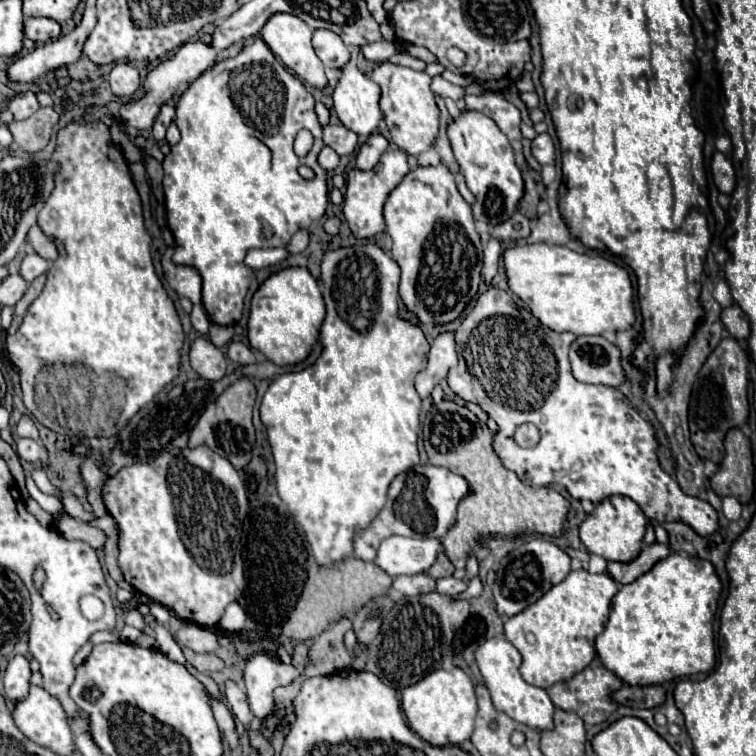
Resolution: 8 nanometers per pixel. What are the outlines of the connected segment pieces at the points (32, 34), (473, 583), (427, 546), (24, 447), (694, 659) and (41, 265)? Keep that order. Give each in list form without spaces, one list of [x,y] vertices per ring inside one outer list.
[[[26,18],[24,36],[36,44],[52,42],[52,40],[60,38],[60,26],[58,26],[58,22],[50,20],[50,18]]]
[[[474,576],[468,582],[468,588],[464,592],[460,592],[458,596],[454,596],[454,600],[472,600],[472,598],[478,598],[480,594],[482,594],[482,580],[480,580],[480,576]]]
[[[388,536],[380,544],[380,550],[374,562],[388,576],[420,574],[434,564],[438,548],[440,548],[440,540],[436,538]]]
[[[20,438],[16,442],[16,452],[22,460],[28,460],[28,462],[46,462],[48,460],[46,448],[40,442],[30,440],[30,438]]]
[[[670,554],[656,562],[646,574],[630,584],[624,584],[614,596],[616,600],[612,600],[610,620],[604,632],[596,638],[596,654],[602,666],[630,686],[654,686],[680,676],[712,671],[716,666],[717,654],[712,620],[718,608],[720,592],[720,578],[708,560]]]
[[[28,252],[28,254],[24,256],[22,264],[20,264],[20,276],[22,276],[26,282],[32,282],[32,280],[38,278],[40,274],[44,274],[44,272],[48,270],[48,266],[50,266],[48,260],[44,260],[44,258]]]

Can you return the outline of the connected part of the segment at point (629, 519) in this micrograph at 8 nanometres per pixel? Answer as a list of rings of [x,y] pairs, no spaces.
[[[610,496],[596,504],[588,518],[580,524],[580,540],[590,554],[598,554],[606,560],[628,562],[628,558],[636,558],[636,554],[640,552],[644,530],[646,518],[640,506],[636,506],[636,502],[628,496]]]

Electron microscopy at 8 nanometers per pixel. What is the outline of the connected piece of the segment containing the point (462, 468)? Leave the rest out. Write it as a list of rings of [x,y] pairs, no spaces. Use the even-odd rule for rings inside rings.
[[[446,400],[434,404],[424,418],[422,430],[428,462],[464,476],[470,486],[470,492],[458,504],[454,526],[442,538],[444,552],[454,568],[464,568],[468,550],[476,544],[478,536],[504,538],[516,532],[540,532],[548,536],[560,534],[568,512],[568,500],[548,486],[528,486],[514,472],[506,470],[492,450],[492,434],[488,426],[480,422],[466,406],[458,406],[456,402]]]

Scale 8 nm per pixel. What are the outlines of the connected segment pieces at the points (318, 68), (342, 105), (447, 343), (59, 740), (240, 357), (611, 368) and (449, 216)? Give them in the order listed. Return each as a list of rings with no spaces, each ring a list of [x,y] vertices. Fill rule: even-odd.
[[[276,12],[272,14],[272,18],[262,26],[260,36],[264,38],[264,42],[270,46],[270,50],[276,54],[276,58],[280,58],[290,70],[294,70],[298,74],[298,78],[302,78],[304,82],[308,82],[310,86],[316,88],[324,88],[326,86],[326,74],[324,74],[324,66],[320,62],[320,58],[316,56],[314,48],[312,48],[312,30],[310,26],[296,18],[294,14],[286,14],[286,12]]]
[[[354,48],[350,62],[340,70],[340,80],[334,88],[332,100],[340,122],[366,138],[376,132],[378,122],[382,120],[378,106],[380,88],[358,70],[356,58],[358,50]]]
[[[442,332],[430,346],[428,354],[428,366],[416,374],[416,390],[420,398],[430,396],[432,388],[446,378],[448,370],[456,366],[458,362],[458,352],[454,346],[454,334],[452,332]]]
[[[30,684],[28,696],[14,704],[12,716],[14,716],[14,724],[18,726],[18,730],[24,736],[28,736],[32,742],[36,742],[40,746],[48,746],[56,754],[72,754],[74,742],[72,742],[72,730],[70,730],[66,712],[64,712],[60,700],[54,698],[52,694],[48,694],[42,686]]]
[[[230,342],[228,344],[228,358],[232,362],[238,362],[238,364],[254,364],[256,362],[252,350],[242,342]]]
[[[578,336],[570,346],[570,362],[574,378],[580,382],[606,386],[624,382],[620,352],[604,336]]]
[[[442,162],[438,166],[416,166],[410,170],[390,192],[384,204],[384,220],[386,230],[392,236],[392,258],[402,268],[400,298],[408,310],[416,312],[422,324],[444,324],[456,320],[478,292],[484,248],[474,228],[472,208],[460,196],[452,172]]]

